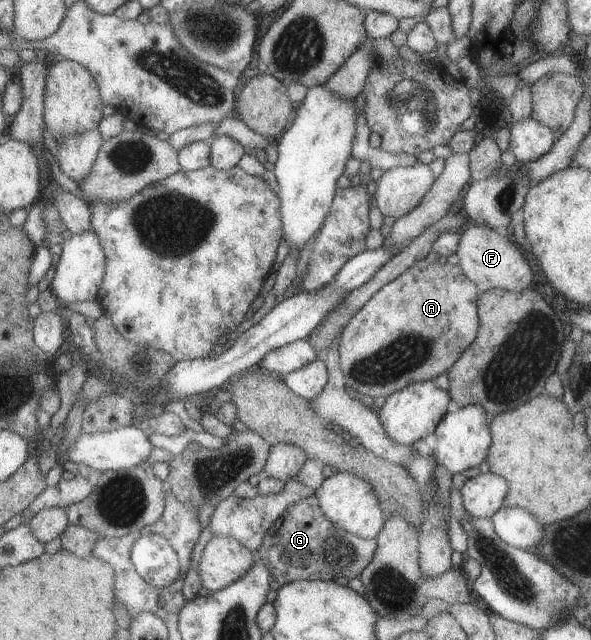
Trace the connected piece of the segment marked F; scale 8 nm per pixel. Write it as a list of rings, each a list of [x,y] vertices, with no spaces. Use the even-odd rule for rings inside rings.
[[[468,224],[466,229],[458,234],[458,244],[456,244],[456,258],[458,266],[477,287],[477,291],[496,288],[518,292],[526,290],[532,286],[532,270],[525,260],[525,256],[520,254],[520,250],[510,242],[509,237],[500,236],[494,229],[483,226],[482,224]]]

